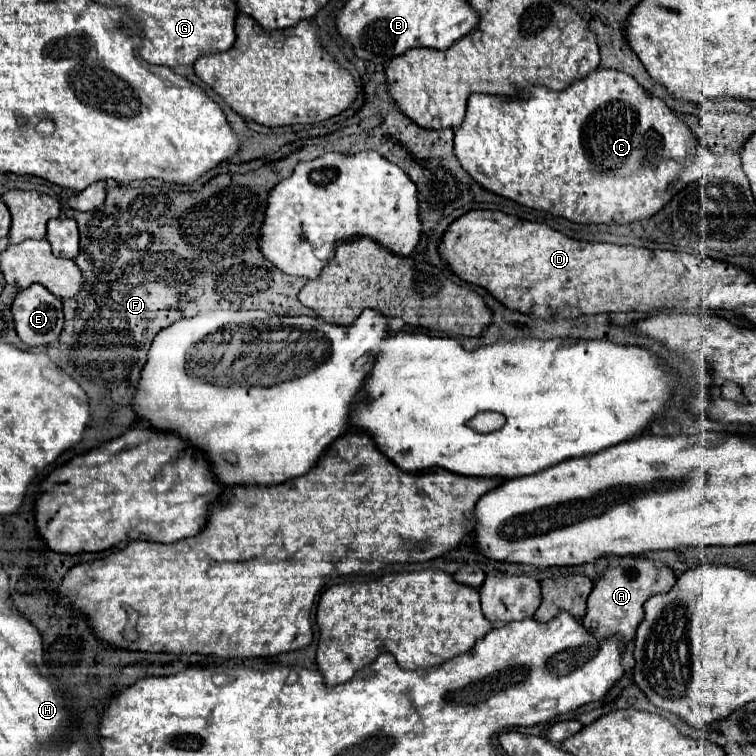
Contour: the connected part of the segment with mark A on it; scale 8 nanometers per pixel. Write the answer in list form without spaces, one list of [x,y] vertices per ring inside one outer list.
[[[622,556],[620,564],[606,568],[594,584],[594,590],[588,596],[588,608],[582,624],[588,632],[596,634],[598,638],[622,634],[624,642],[628,642],[634,638],[636,628],[644,618],[644,602],[654,594],[668,592],[674,582],[676,576],[670,566],[644,556]]]

